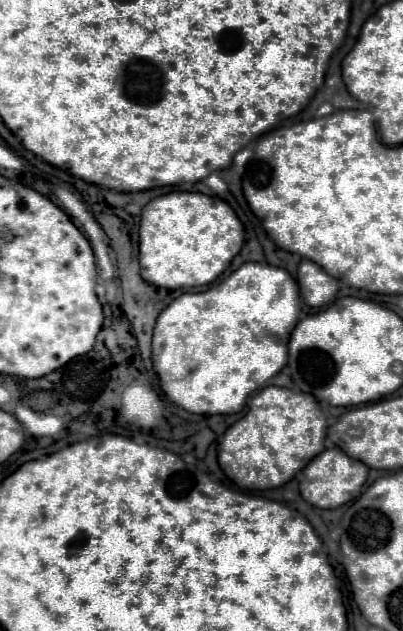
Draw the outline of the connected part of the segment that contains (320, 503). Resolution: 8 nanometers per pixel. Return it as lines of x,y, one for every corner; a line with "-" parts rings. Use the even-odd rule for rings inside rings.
339,447
333,449
325,449
323,453
319,453
305,469
303,469
303,481
299,485
301,489
301,497
319,507
319,509
337,509
349,501
353,501
355,497
359,497
365,481
367,481
367,473
369,467
353,457
349,457
345,451
341,451

